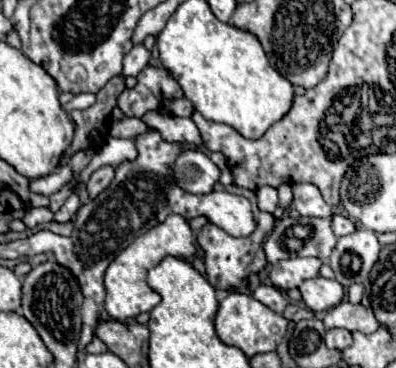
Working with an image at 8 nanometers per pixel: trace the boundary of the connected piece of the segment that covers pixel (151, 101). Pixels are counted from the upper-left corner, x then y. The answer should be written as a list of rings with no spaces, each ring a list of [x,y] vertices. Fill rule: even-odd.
[[[145,66],[137,76],[137,86],[126,88],[118,97],[117,106],[125,116],[135,118],[141,118],[147,110],[159,110],[161,114],[165,114],[165,110],[159,106],[159,96],[181,98],[183,90],[173,80],[173,76],[165,72],[165,68]]]

